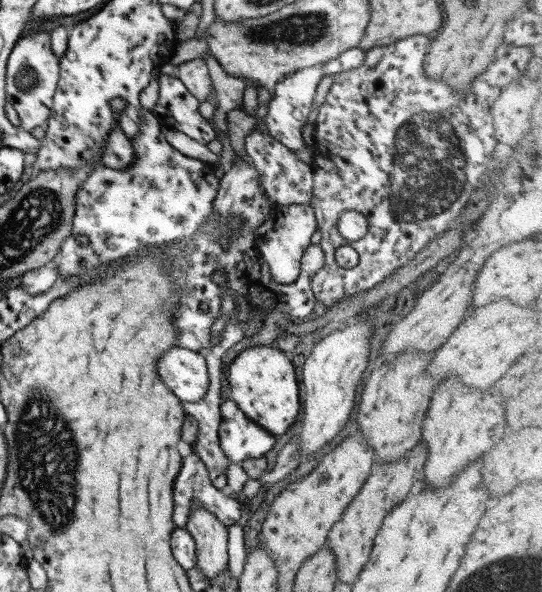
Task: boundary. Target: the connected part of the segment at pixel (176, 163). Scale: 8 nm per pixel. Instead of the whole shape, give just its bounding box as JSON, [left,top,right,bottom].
[56,109,220,278]

